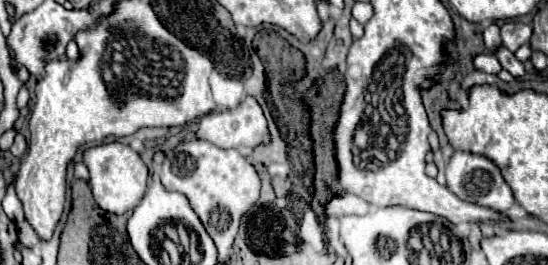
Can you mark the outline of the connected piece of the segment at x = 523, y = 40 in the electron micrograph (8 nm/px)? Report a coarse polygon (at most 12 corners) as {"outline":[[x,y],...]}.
{"outline":[[502,25],[502,45],[512,53],[530,41],[530,25]]}

